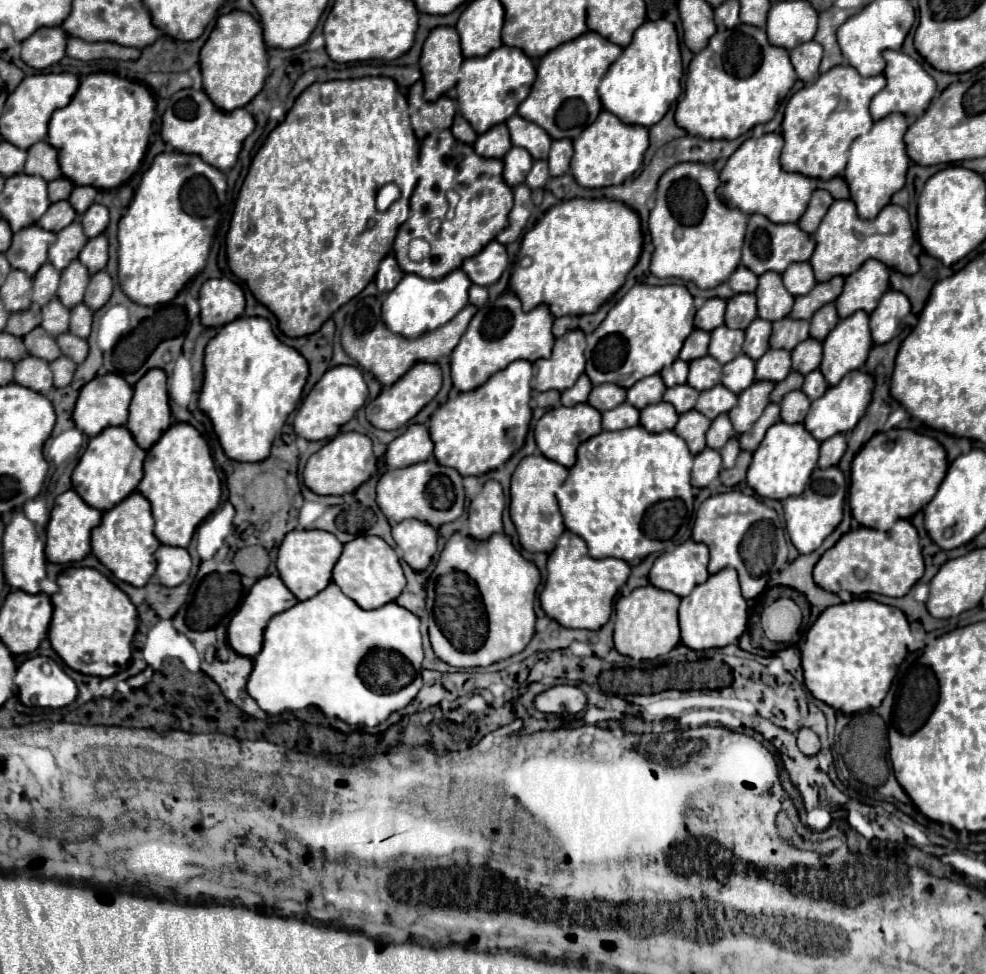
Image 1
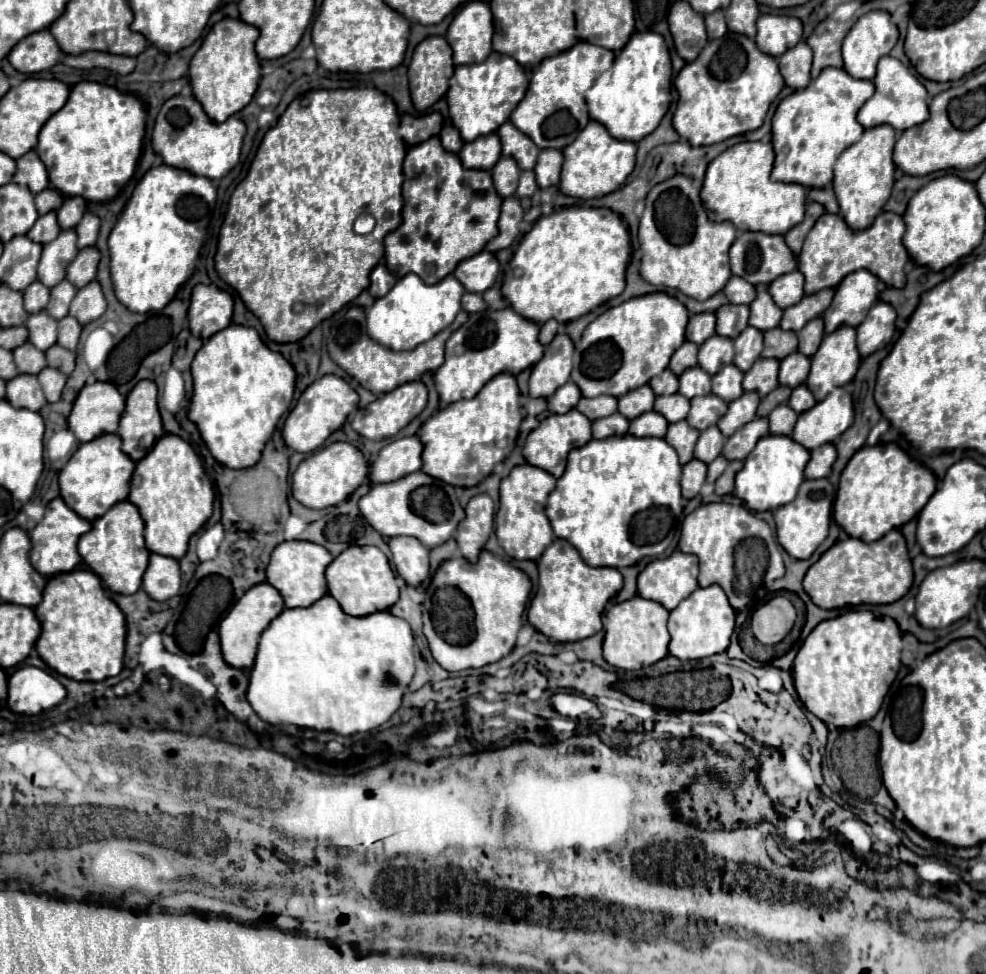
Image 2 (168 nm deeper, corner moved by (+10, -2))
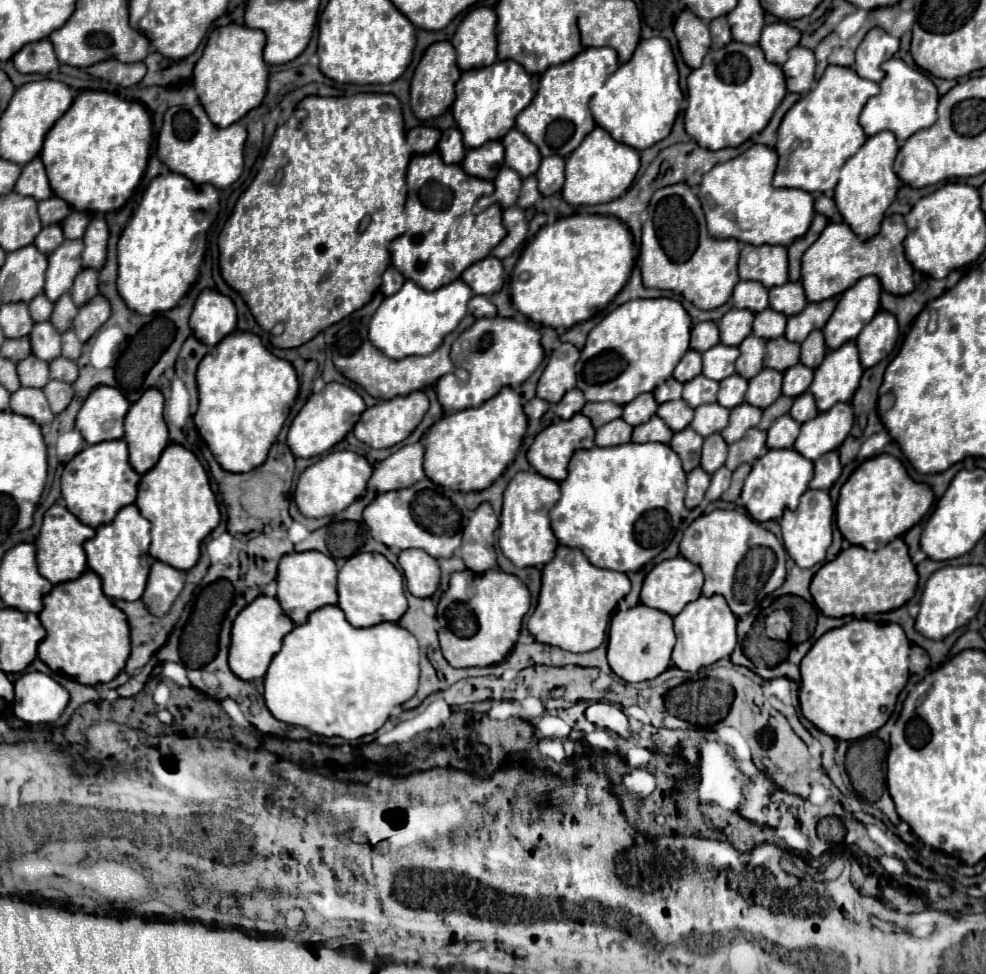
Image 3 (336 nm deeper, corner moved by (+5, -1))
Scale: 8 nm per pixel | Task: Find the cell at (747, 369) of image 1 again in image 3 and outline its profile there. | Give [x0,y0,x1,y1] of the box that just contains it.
[718,373,748,409]

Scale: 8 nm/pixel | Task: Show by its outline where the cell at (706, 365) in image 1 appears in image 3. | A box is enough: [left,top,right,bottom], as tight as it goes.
[682,375,718,409]

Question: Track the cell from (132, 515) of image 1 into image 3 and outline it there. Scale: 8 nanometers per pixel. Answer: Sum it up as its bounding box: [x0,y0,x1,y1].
[84,505,154,601]

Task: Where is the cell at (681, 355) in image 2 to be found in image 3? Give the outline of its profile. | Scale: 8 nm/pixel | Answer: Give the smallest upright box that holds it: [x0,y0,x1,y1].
[674,349,702,383]

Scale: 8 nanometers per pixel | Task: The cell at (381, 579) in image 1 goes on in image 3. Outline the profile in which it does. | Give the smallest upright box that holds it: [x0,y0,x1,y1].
[338,553,408,627]

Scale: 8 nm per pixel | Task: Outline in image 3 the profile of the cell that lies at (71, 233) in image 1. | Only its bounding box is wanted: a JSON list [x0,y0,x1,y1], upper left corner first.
[44,239,82,301]

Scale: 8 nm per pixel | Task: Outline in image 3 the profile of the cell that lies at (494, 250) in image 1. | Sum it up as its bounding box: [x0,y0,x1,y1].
[462,255,502,295]

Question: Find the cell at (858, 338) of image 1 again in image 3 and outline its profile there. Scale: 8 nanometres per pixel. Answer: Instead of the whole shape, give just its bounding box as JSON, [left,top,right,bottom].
[808,341,864,411]

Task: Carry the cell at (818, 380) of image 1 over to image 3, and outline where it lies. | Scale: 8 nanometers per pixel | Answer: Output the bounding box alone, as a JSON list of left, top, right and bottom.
[790,391,818,423]

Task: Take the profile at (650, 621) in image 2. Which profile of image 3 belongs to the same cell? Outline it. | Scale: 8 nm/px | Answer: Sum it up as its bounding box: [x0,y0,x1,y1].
[608,603,676,683]

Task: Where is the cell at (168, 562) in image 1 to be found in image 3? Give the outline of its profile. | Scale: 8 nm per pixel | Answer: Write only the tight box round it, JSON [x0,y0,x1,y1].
[142,561,186,615]

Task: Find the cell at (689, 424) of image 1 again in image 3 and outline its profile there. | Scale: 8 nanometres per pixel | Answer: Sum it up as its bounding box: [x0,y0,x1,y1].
[670,427,702,471]

